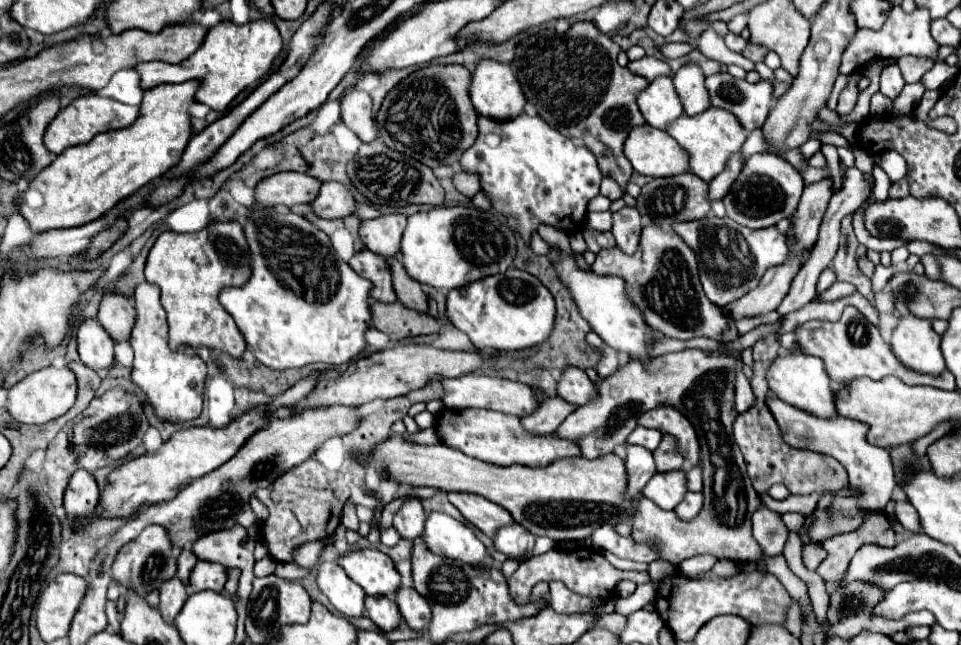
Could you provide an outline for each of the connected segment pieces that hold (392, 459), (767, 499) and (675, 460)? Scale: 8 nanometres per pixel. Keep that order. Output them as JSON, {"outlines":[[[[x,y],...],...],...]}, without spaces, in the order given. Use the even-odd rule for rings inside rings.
{"outlines":[[[[391,434],[379,444],[371,460],[377,472],[389,472],[395,482],[411,486],[435,486],[445,492],[471,492],[489,498],[507,508],[517,524],[535,536],[547,536],[557,542],[585,540],[601,524],[619,524],[635,518],[637,500],[627,500],[627,468],[617,454],[585,460],[581,456],[561,458],[545,468],[529,466],[493,466],[481,460],[471,460],[445,444],[419,446],[403,440],[401,434]]],[[[825,492],[810,495],[790,495],[783,501],[774,500],[768,493],[760,493],[759,495],[763,505],[775,512],[780,514],[798,512],[803,516],[809,516],[815,510],[817,502],[823,494],[825,494]]],[[[663,434],[659,448],[653,452],[657,472],[671,472],[685,466],[685,458],[677,452],[677,440],[671,434]]]]}

